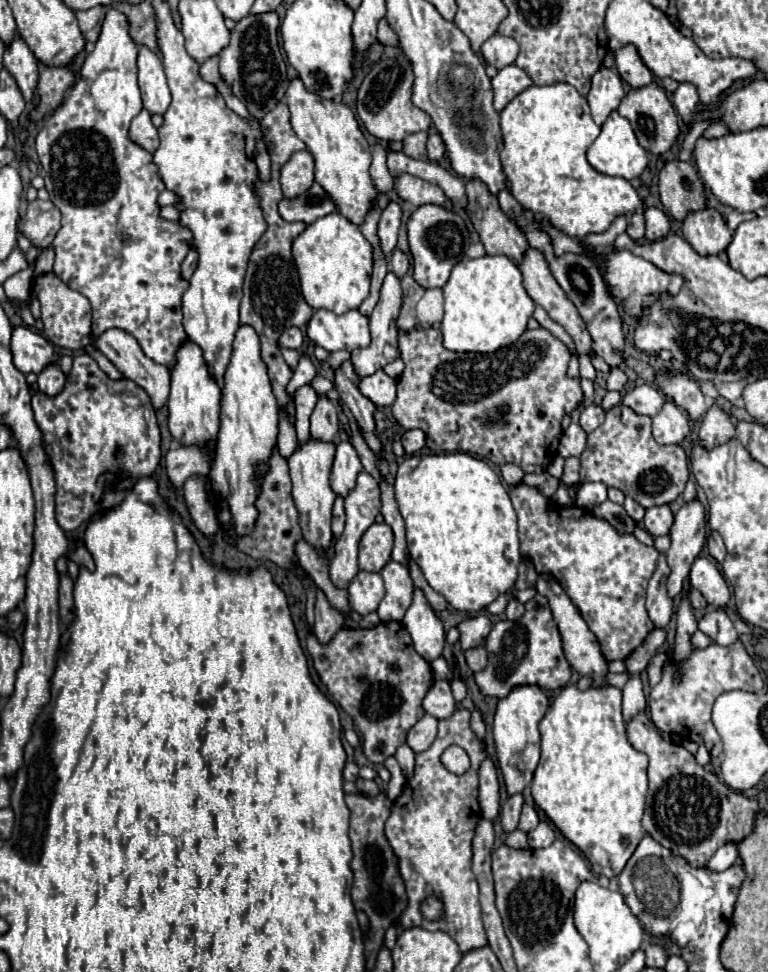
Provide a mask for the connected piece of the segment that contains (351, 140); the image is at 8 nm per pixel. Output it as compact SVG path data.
M292 80L286 90L286 104L292 116L292 128L296 136L306 144L306 150L314 156L316 162L316 182L328 192L338 212L346 216L352 224L364 224L368 212L378 204L378 190L370 176L372 150L366 142L352 110L344 104L332 100L322 100L320 96L308 92L300 80Z

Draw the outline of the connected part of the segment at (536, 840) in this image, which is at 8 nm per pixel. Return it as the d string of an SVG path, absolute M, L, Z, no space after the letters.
M540 822L530 834L528 834L528 844L530 848L546 848L554 842L554 830L550 828L548 822Z

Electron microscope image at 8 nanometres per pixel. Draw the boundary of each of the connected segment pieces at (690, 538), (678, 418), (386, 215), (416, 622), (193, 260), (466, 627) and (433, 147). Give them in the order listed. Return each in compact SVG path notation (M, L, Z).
M698 498L686 502L674 516L674 530L670 530L672 546L666 552L670 576L668 594L674 598L682 590L682 582L690 572L692 562L706 542L706 508Z
M666 402L660 414L652 418L652 434L658 444L680 444L688 432L688 416L672 402Z
M396 202L388 204L382 210L380 222L378 222L378 240L380 240L380 248L384 258L388 258L388 254L392 254L392 250L396 248L396 240L398 240L398 228L400 228L400 206Z
M414 590L414 602L406 610L406 616L402 620L406 630L412 636L416 652L426 660L432 662L442 654L444 648L444 630L440 618L434 614L432 606L424 598L422 590Z
M192 248L192 250L188 252L188 256L184 258L184 262L182 262L182 278L184 278L184 280L190 280L190 276L192 276L194 270L196 270L196 266L198 266L198 252Z
M482 614L460 622L458 624L458 632L460 632L460 646L462 646L462 650L468 650L472 646L482 644L486 640L490 628L492 628L492 622L486 616L482 616Z
M430 134L426 150L428 150L428 160L440 160L444 156L444 142L442 142L442 138L438 134Z

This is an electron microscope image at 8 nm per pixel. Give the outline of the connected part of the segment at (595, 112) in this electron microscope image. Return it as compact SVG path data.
M602 66L592 78L592 88L586 96L594 122L604 124L610 112L614 112L620 106L624 96L626 96L626 90L624 90L620 76L614 72L614 68L610 70Z

